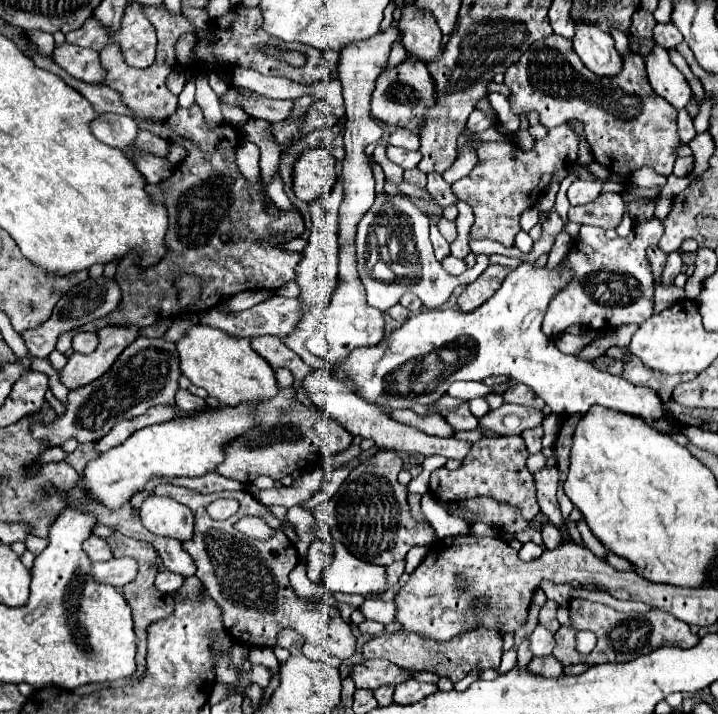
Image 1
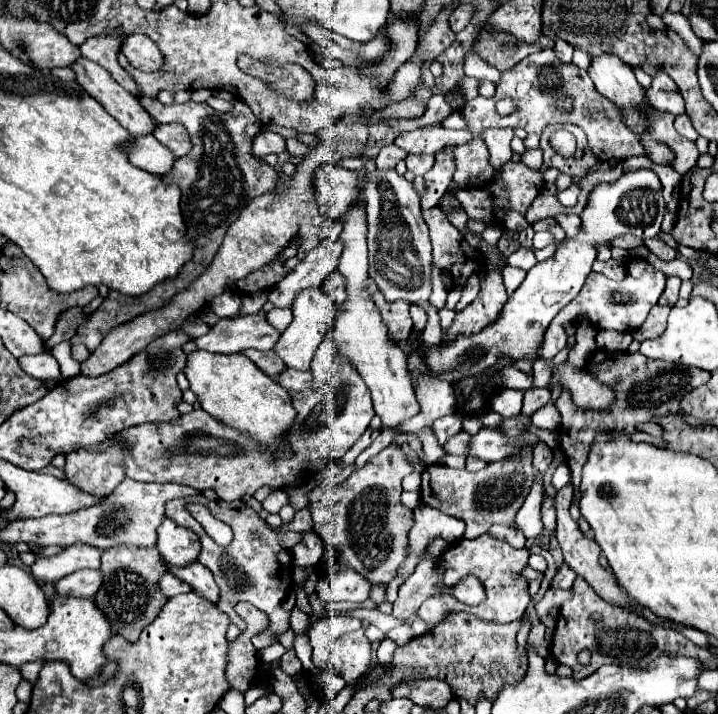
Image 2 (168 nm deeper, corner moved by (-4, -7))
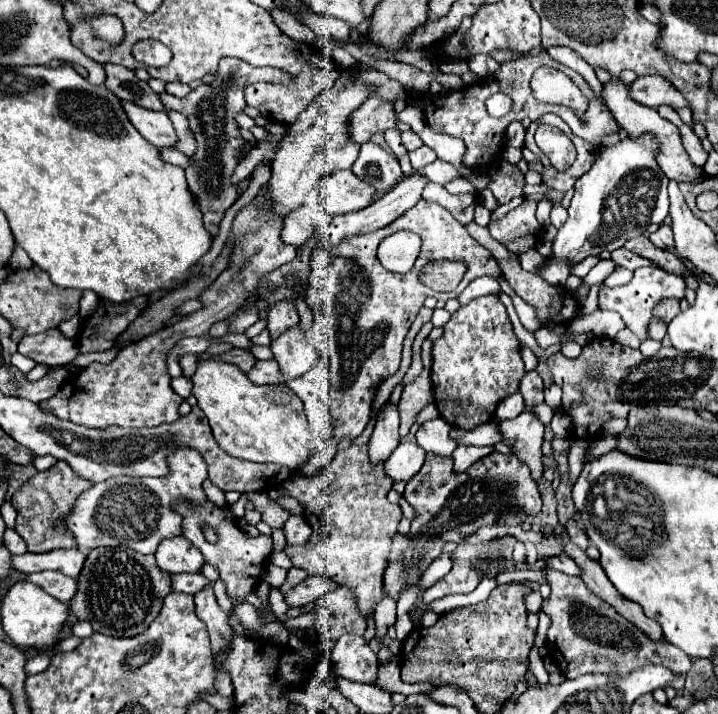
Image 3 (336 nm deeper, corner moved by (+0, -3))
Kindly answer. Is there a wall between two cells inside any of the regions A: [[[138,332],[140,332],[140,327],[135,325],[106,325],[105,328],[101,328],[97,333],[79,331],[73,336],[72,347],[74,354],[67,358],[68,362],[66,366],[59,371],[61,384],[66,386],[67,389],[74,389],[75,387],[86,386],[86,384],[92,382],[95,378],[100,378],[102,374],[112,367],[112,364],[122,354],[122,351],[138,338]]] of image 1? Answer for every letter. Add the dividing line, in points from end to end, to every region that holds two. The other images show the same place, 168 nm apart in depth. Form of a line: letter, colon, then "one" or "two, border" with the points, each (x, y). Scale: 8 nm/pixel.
A: two, border (97, 333), (98, 341), (91, 351), (85, 353), (74, 352)

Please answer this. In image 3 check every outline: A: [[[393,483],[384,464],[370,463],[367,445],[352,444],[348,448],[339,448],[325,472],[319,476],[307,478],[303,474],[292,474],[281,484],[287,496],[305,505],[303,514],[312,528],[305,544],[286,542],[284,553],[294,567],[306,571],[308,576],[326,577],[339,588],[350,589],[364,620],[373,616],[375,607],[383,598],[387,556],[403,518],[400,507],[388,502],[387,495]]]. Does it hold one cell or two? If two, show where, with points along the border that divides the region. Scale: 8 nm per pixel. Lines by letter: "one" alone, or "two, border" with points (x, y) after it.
A: one

